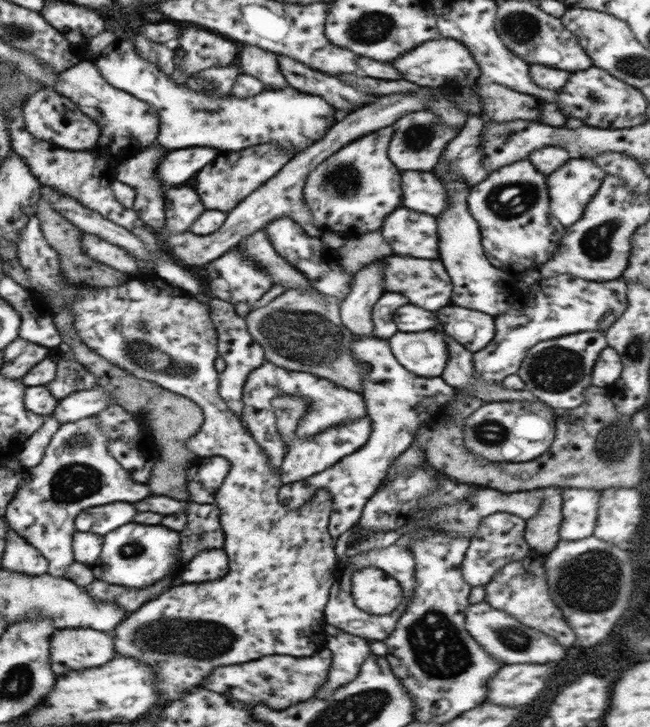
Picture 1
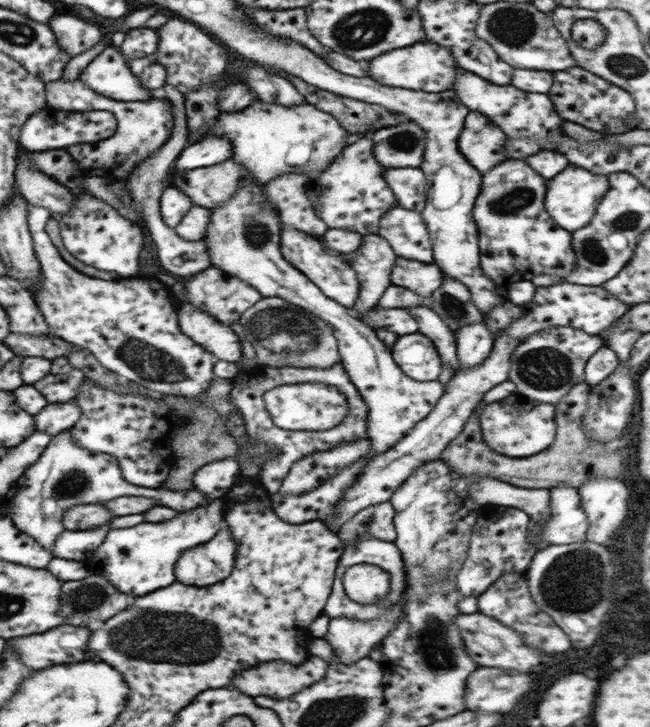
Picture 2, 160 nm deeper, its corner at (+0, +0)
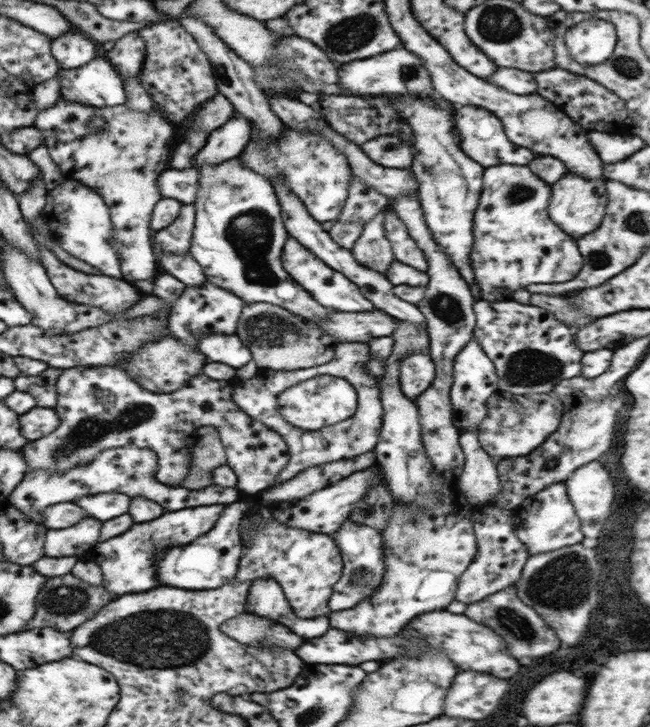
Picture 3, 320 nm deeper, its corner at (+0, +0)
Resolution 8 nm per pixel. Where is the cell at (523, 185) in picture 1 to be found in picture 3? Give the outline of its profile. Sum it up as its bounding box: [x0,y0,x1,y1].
[470,164,582,302]

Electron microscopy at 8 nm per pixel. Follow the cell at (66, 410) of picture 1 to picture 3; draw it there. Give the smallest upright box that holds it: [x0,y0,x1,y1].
[19,407,60,441]

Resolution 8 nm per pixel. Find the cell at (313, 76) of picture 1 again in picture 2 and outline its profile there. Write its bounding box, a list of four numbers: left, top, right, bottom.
[284,74,399,136]

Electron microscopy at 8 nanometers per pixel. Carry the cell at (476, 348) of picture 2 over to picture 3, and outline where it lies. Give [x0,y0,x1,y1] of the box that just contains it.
[449,338,498,433]

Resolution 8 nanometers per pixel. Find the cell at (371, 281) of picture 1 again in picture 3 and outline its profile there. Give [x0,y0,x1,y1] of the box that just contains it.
[351,210,395,274]

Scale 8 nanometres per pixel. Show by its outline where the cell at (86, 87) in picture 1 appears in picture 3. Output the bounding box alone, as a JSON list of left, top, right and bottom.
[34,99,174,281]

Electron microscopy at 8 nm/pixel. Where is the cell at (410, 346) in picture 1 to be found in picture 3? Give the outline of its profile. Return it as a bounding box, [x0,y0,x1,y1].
[400,349,435,396]

